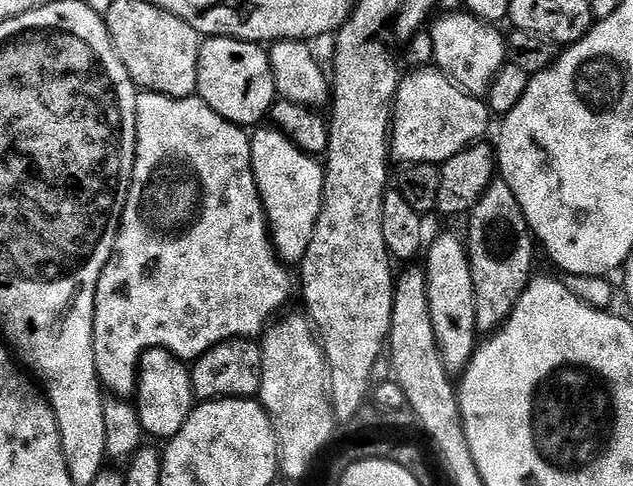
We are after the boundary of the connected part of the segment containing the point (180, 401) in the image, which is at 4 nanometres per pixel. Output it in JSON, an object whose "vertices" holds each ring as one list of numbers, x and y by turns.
{"vertices":[[163,347,146,351,137,368,137,408,144,432,148,436,156,435,162,441,170,441,183,428,196,406,188,364]]}

